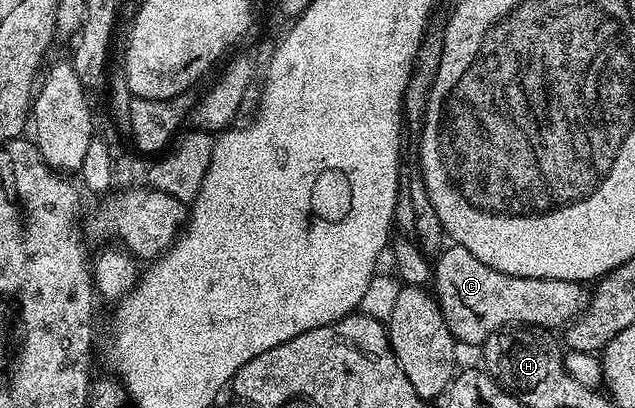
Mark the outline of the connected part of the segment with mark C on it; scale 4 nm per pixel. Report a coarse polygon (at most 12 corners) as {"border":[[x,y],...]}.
{"border":[[454,244],[433,294],[456,343],[566,328],[584,283],[509,276]]}

